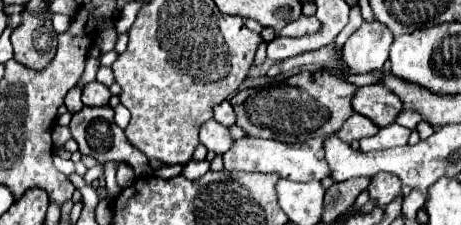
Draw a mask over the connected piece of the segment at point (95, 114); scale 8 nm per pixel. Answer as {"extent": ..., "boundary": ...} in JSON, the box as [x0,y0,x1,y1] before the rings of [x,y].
{"extent":[70,106,154,178],"boundary":[[[84,106],[80,112],[72,114],[70,132],[72,132],[72,138],[78,142],[82,154],[92,156],[98,162],[110,162],[110,160],[130,162],[130,166],[134,168],[134,172],[136,172],[138,178],[150,178],[152,176],[154,170],[148,166],[148,158],[142,152],[138,152],[128,142],[124,130],[116,126],[116,122],[114,122],[114,110],[110,106],[100,106],[100,108],[88,108],[88,106]]]}

